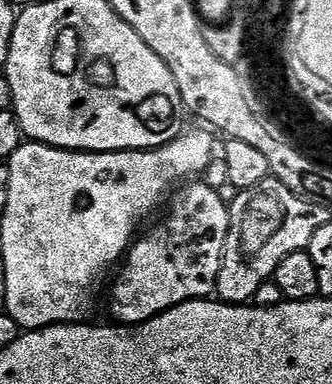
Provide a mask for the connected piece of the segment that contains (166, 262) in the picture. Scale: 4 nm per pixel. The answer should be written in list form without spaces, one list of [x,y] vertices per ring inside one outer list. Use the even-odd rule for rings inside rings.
[[[205,179],[182,184],[172,194],[172,201],[173,210],[165,225],[151,230],[142,241],[134,240],[124,262],[125,270],[113,285],[113,313],[122,326],[142,325],[177,305],[216,294],[229,234],[229,205]]]

